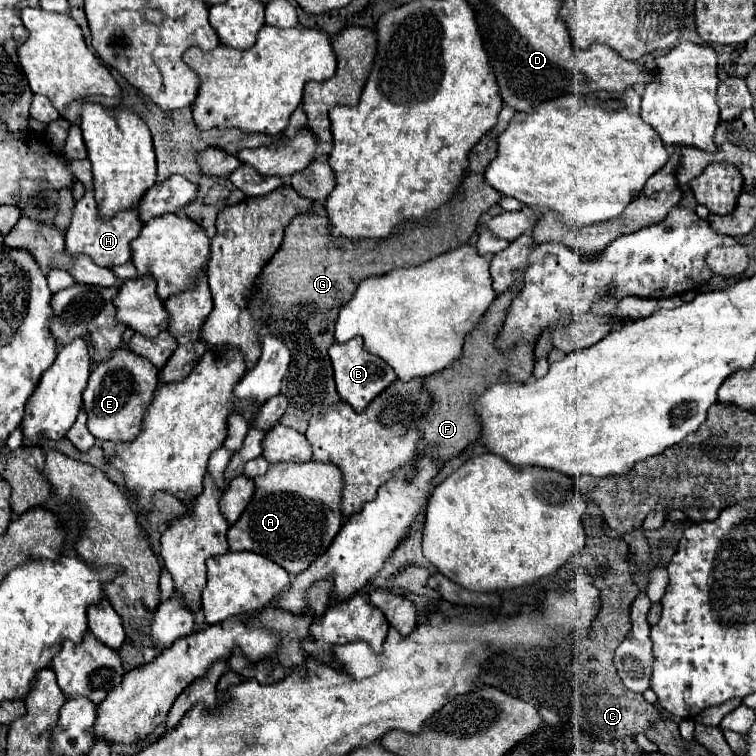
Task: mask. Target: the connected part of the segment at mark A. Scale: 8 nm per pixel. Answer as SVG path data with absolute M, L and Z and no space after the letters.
M278 462L270 464L268 472L264 476L254 478L256 492L250 500L248 508L242 512L236 524L228 528L228 546L232 552L250 550L258 552L276 564L280 564L288 574L300 574L304 572L326 548L332 544L334 536L344 524L344 516L340 512L342 502L342 488L344 478L336 464L332 462Z

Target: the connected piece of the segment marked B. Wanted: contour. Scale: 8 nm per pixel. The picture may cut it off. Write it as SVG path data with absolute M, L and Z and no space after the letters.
M360 336L344 342L344 344L338 344L334 342L330 348L328 348L328 354L330 354L330 360L332 360L332 366L334 366L334 380L336 380L336 388L338 388L338 394L342 400L346 400L356 412L360 412L362 408L366 408L370 404L370 400L374 400L392 380L396 380L396 374L394 370L390 370L390 366L364 350L364 340Z

